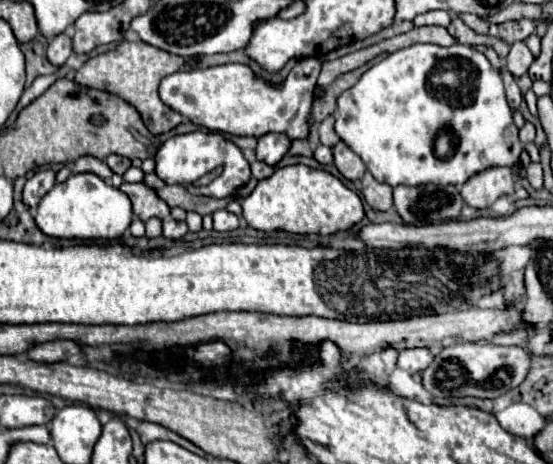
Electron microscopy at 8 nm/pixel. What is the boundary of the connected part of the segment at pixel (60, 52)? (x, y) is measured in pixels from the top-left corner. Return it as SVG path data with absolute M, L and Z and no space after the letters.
M66 32L54 36L48 42L48 60L52 64L56 64L56 66L66 64L66 60L68 60L70 54L72 54L72 38Z

